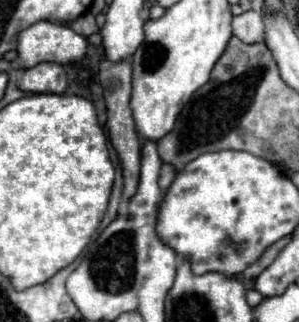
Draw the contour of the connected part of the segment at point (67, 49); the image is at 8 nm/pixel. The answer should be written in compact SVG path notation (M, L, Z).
M37 22L19 34L17 52L25 68L33 68L39 62L71 64L85 58L87 40L67 26Z

